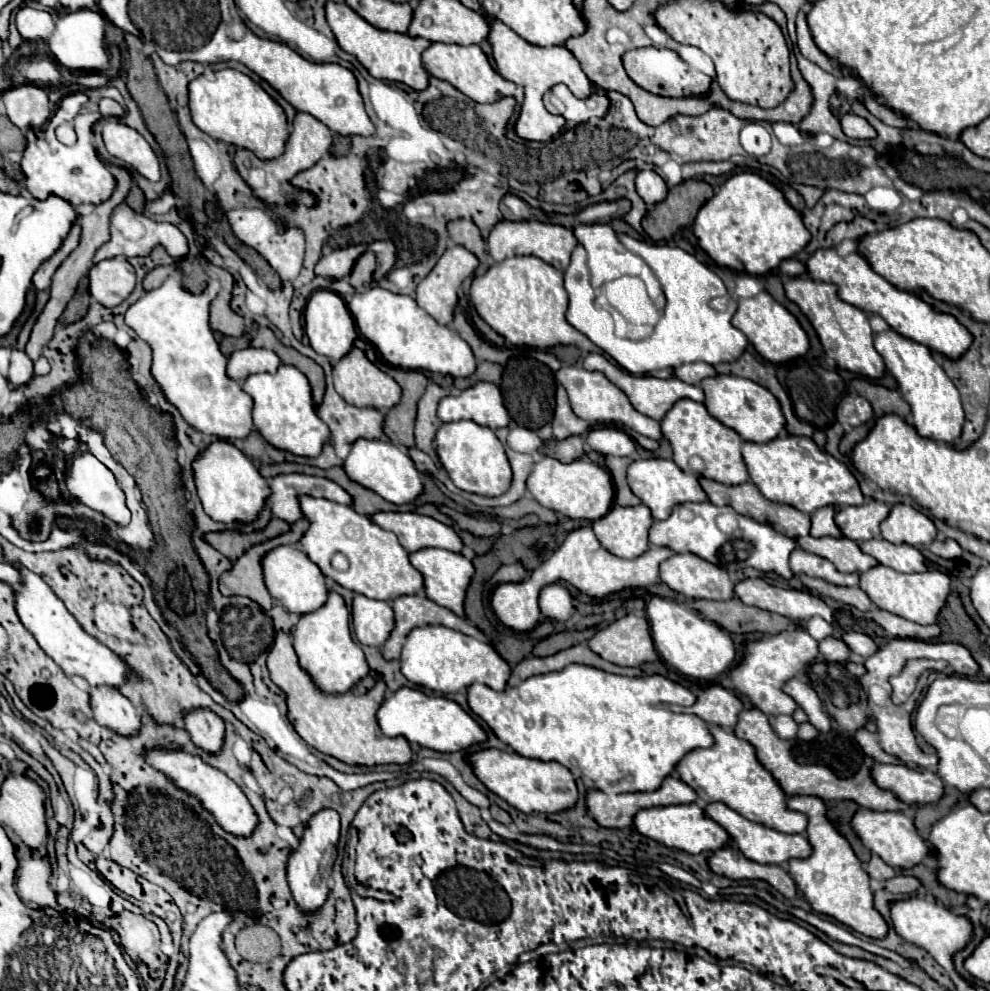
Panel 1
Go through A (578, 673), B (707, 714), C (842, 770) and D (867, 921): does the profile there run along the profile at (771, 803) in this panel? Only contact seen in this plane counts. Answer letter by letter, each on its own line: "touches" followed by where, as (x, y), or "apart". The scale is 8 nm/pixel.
A: touches (697, 748)
B: touches (721, 726)
C: touches (760, 761)
D: touches (797, 811)

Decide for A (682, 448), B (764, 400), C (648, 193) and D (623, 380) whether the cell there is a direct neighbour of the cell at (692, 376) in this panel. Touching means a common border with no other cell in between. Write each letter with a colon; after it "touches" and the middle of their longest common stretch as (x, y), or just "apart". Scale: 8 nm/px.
A: apart
B: touches (707, 376)
C: apart
D: touches (685, 381)

